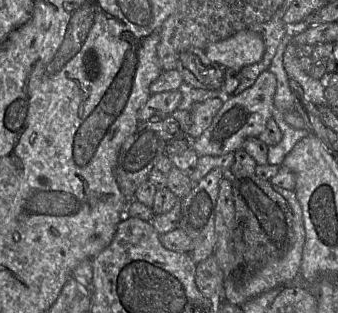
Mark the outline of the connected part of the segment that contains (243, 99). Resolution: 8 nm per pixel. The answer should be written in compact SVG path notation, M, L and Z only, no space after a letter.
M269 70L263 71L254 85L236 96L225 98L222 108L214 117L211 125L199 136L192 138L192 148L199 157L222 156L242 149L249 137L259 137L265 130L267 122L273 117L274 95L277 79Z

